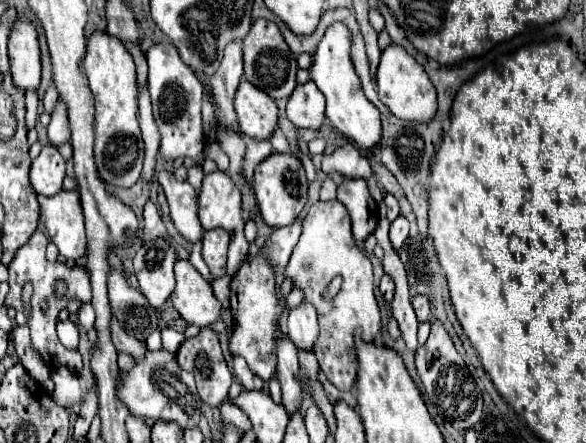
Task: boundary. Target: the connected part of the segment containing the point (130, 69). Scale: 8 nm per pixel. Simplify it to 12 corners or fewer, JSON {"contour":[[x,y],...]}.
{"contour":[[94,29],[80,69],[94,97],[94,155],[110,187],[144,163],[134,59]]}

